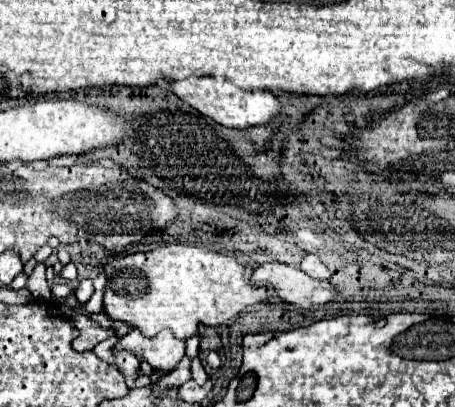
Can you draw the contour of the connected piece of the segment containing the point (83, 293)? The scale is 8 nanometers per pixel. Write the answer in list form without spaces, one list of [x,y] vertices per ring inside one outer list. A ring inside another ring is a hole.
[[[90,279],[82,280],[75,291],[75,296],[80,303],[85,303],[94,293],[94,286]]]

